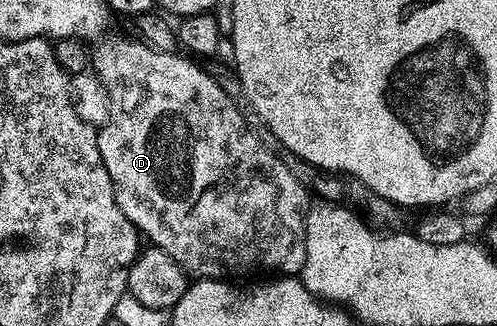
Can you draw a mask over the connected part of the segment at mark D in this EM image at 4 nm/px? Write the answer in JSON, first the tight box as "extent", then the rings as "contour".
{"extent":[90,34,310,280],"contour":[[[116,34],[113,38],[104,38],[90,54],[90,66],[108,93],[110,100],[110,116],[105,126],[98,130],[98,152],[102,152],[102,164],[106,164],[106,172],[110,172],[110,180],[114,184],[114,192],[118,192],[118,208],[131,222],[137,231],[151,245],[162,248],[184,269],[184,273],[193,279],[215,278],[228,280],[231,274],[264,274],[260,276],[296,276],[306,264],[306,216],[310,205],[310,191],[286,168],[283,157],[279,153],[267,150],[262,144],[259,133],[251,130],[246,124],[241,107],[232,97],[216,83],[207,69],[195,66],[191,57],[177,52],[158,52],[141,42],[139,37],[123,38]]]}

